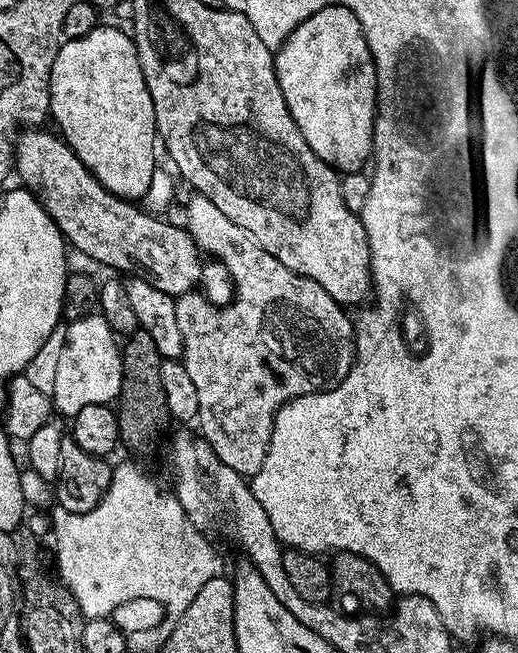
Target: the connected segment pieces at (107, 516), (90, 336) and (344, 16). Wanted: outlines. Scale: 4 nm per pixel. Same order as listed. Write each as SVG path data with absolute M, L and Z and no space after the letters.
M116 464L112 469L112 481L106 490L106 494L102 498L102 502L98 502L98 506L94 506L94 510L90 510L86 514L74 514L67 512L66 509L59 506L53 507L52 512L52 528L56 531L56 564L60 567L58 571L59 579L64 587L72 592L73 598L78 602L78 606L82 610L85 621L102 620L111 617L112 611L118 606L122 606L122 602L130 602L130 598L154 598L154 602L162 602L165 613L169 617L179 618L190 606L190 602L194 602L194 598L198 598L198 590L202 590L202 586L206 586L206 582L210 582L210 578L218 575L216 568L216 552L208 545L207 535L201 534L194 525L188 520L188 515L182 510L182 506L178 502L178 498L171 491L160 492L160 488L139 468L136 464Z
M91 314L66 327L66 342L58 358L58 375L54 378L52 402L61 417L71 418L86 406L111 405L119 397L122 386L122 348L118 337L103 316Z
M337 4L318 10L288 35L274 59L278 86L282 86L286 106L298 130L302 130L302 138L306 138L306 146L310 146L318 158L333 165L337 173L361 171L372 155L372 127L376 121L376 67L358 18L350 9Z

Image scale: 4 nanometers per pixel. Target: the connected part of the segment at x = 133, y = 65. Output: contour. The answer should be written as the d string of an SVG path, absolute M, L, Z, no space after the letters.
M99 27L90 30L90 34L86 34L82 38L74 38L73 40L64 40L62 47L58 50L58 54L54 58L54 66L50 74L50 82L48 83L48 93L50 94L51 119L56 119L59 135L64 143L71 146L74 154L80 161L88 167L88 172L93 178L101 184L105 190L119 196L121 200L139 201L150 190L150 182L152 181L152 173L154 165L152 165L152 136L154 140L154 121L152 118L152 99L150 98L150 90L144 87L144 76L138 71L138 61L136 59L136 42L124 32L103 32Z

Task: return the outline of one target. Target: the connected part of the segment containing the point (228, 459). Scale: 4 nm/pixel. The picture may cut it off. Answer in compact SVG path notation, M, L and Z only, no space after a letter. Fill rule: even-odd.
M192 194L184 216L186 227L201 253L224 265L230 274L234 295L231 304L212 304L199 291L175 297L178 327L182 329L184 355L182 363L198 389L199 435L212 447L214 454L239 476L250 478L262 470L270 446L272 431L278 426L278 413L292 400L306 394L328 392L337 388L352 369L356 341L352 320L345 309L318 282L299 276L282 266L274 254L262 250L258 242L242 226L230 222L210 198Z

